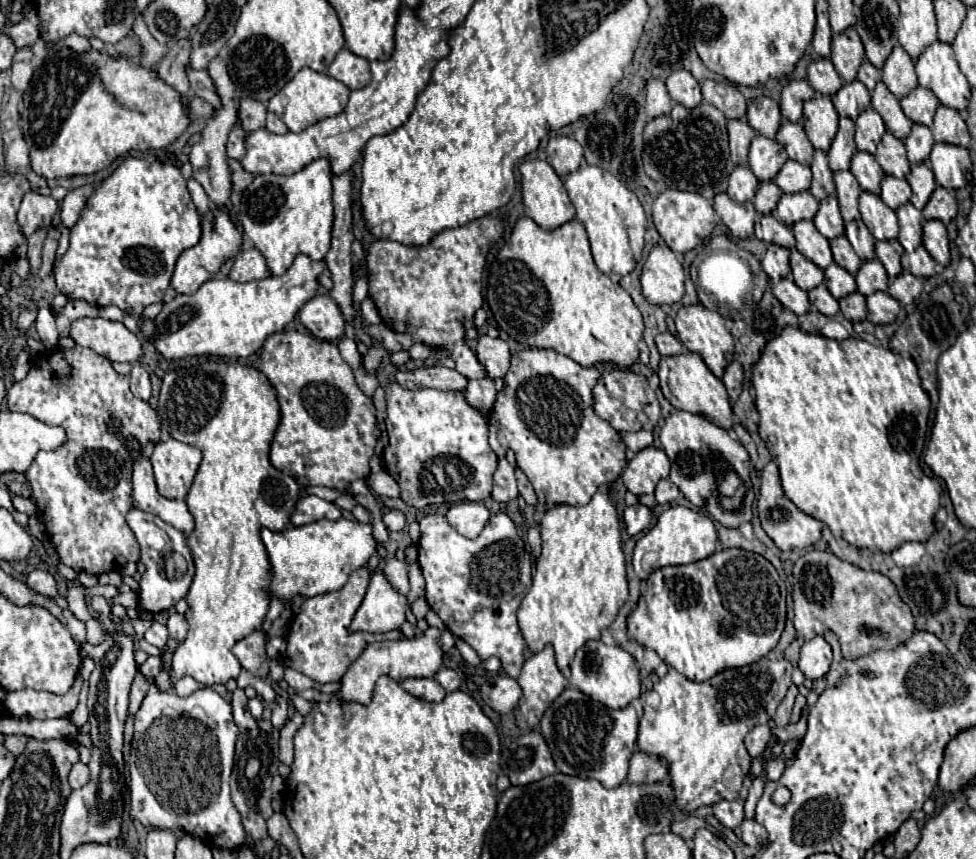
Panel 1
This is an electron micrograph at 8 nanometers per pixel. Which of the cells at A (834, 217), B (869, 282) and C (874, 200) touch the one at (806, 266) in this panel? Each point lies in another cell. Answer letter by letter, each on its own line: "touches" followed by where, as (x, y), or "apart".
A: apart
B: apart
C: apart

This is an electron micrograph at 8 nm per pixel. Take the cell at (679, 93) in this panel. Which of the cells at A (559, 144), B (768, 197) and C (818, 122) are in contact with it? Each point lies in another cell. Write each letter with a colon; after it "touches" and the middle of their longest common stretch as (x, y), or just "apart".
A: apart
B: apart
C: apart

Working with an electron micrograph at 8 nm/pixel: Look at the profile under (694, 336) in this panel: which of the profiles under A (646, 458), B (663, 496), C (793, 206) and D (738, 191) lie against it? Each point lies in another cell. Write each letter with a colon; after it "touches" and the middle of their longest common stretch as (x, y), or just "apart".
A: apart
B: apart
C: apart
D: apart

